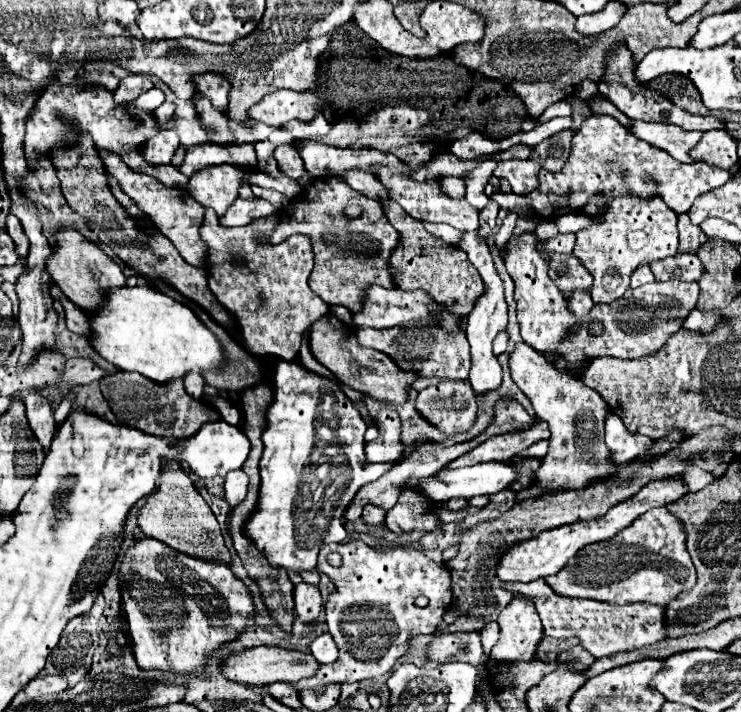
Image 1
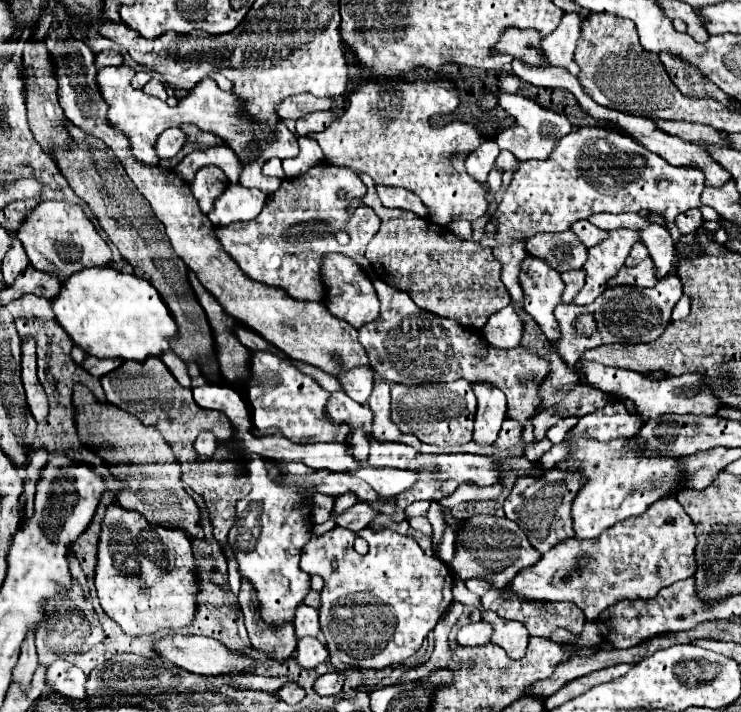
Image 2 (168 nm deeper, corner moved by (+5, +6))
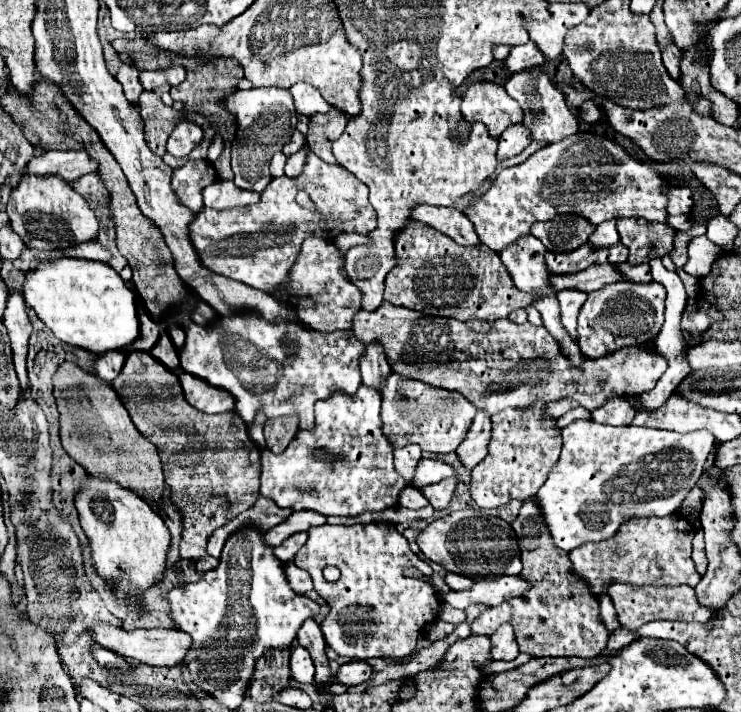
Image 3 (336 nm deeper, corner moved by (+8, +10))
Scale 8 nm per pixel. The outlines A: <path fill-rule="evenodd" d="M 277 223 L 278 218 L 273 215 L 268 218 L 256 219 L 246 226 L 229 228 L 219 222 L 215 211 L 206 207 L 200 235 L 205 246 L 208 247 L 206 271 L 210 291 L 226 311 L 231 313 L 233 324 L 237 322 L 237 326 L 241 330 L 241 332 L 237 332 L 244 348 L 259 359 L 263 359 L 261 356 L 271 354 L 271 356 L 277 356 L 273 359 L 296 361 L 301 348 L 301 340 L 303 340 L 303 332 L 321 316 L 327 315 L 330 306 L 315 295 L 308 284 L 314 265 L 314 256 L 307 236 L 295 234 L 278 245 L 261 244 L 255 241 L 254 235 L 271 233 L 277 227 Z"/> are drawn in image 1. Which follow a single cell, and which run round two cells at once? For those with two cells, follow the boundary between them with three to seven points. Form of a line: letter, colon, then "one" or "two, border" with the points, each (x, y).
A: one

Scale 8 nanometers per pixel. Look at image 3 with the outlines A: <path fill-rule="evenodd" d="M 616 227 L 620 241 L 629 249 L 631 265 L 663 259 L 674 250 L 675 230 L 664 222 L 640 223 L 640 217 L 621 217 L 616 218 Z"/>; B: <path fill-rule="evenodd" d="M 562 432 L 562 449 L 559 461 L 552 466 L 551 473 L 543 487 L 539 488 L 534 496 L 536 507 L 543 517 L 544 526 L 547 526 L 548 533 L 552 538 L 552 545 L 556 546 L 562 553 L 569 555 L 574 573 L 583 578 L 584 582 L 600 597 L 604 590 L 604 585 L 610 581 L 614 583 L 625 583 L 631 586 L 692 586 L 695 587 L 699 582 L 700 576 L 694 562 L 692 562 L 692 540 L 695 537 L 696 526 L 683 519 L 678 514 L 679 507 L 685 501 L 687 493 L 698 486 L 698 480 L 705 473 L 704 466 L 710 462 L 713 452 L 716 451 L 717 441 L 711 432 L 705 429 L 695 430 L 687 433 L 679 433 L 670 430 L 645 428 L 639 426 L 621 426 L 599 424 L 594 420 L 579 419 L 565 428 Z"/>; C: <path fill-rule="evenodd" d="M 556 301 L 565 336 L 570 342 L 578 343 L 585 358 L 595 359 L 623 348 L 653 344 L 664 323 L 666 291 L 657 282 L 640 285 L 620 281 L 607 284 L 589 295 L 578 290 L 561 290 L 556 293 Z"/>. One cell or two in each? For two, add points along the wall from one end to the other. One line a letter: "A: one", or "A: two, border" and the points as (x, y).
A: one
B: two, border (677, 513), (635, 517), (627, 521), (608, 540), (588, 542), (568, 554)
C: two, border (588, 295), (578, 311), (576, 328), (578, 342)

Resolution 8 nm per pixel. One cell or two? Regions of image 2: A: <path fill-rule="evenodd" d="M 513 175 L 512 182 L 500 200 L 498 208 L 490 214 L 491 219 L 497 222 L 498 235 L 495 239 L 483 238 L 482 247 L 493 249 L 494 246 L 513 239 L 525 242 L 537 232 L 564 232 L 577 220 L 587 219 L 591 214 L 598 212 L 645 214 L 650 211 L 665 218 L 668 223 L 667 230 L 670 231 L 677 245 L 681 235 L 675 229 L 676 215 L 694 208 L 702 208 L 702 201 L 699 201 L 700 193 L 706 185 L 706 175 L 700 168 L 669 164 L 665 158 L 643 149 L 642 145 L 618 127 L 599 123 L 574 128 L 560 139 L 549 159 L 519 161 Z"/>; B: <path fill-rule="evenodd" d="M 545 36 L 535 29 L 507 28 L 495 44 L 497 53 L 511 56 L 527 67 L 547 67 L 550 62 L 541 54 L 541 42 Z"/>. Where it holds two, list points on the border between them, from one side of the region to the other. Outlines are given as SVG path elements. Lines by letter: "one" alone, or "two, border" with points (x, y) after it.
A: one
B: one

